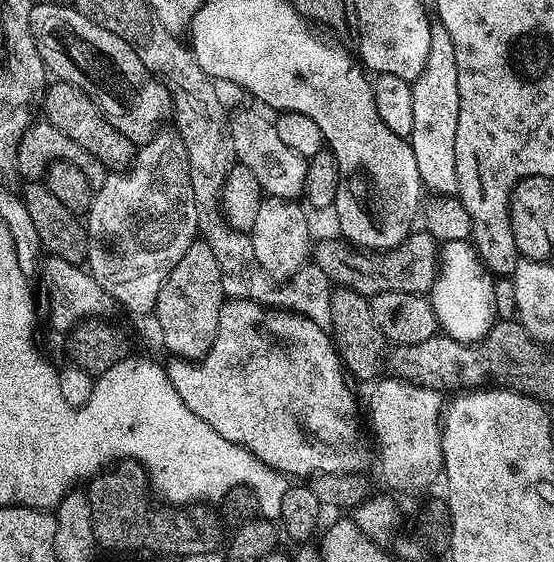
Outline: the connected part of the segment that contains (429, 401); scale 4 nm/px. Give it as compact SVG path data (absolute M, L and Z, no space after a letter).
M392 377L380 378L375 385L369 409L373 429L379 436L377 455L381 457L381 475L389 487L387 489L419 489L437 477L440 478L443 468L442 419L445 407L442 392L413 386Z

